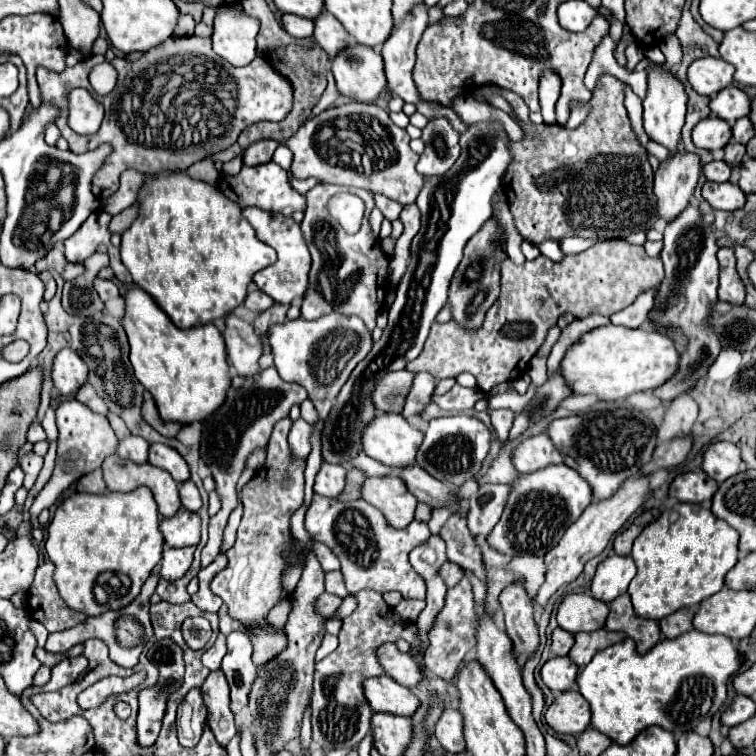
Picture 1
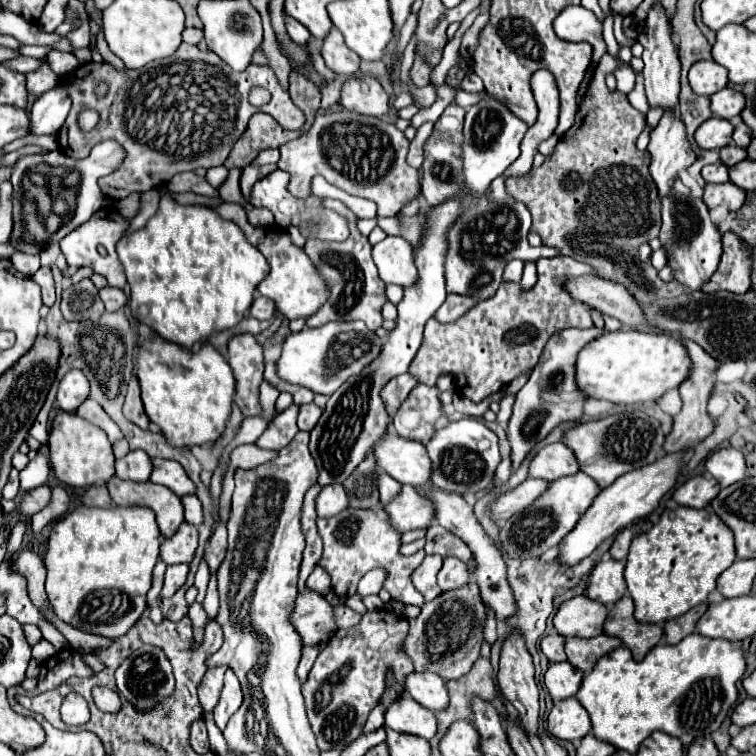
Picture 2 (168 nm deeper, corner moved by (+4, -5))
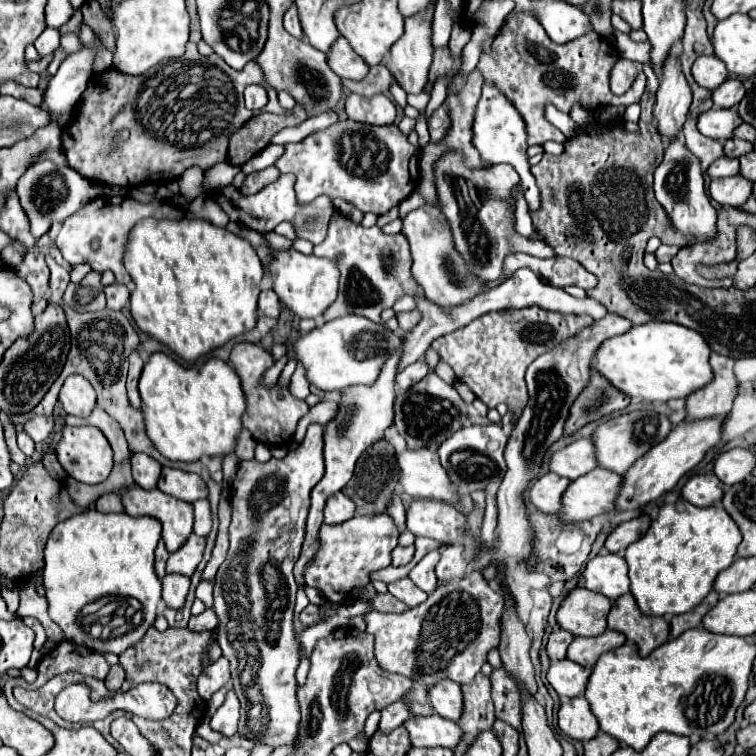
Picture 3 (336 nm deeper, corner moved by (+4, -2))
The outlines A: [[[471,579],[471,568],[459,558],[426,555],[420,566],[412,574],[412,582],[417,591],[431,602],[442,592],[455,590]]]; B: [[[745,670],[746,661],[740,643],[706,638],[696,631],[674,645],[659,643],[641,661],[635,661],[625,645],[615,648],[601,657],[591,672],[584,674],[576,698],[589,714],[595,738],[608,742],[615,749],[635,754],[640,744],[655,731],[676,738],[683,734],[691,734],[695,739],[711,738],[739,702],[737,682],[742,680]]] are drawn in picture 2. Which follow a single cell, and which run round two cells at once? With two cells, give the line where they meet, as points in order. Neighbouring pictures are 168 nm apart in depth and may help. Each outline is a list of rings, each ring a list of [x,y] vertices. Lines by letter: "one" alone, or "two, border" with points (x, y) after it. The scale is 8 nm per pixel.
A: two, border (444, 559), (436, 573), (436, 583), (442, 591)
B: one

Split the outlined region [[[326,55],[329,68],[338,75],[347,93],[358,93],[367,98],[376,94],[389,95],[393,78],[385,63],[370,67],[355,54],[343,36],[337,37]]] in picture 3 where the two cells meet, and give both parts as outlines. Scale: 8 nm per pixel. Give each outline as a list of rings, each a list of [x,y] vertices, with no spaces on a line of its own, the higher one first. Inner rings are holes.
[[[343,36],[337,37],[326,52],[327,63],[339,78],[359,81],[366,77],[370,66],[349,46]]]
[[[385,63],[370,67],[364,79],[355,81],[340,78],[343,90],[347,93],[358,93],[363,97],[371,97],[376,94],[389,95],[390,84],[392,83],[392,74],[390,74]]]

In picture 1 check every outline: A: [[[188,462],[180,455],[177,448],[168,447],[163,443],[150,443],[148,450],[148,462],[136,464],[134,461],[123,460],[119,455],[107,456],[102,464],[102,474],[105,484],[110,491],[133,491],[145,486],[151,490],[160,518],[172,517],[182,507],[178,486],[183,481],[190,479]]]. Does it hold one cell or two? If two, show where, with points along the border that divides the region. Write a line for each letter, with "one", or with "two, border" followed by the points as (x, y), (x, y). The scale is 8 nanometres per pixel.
A: two, border (147, 462), (164, 468), (178, 484)

